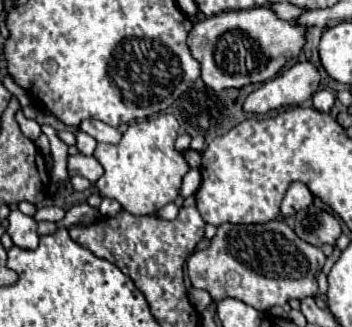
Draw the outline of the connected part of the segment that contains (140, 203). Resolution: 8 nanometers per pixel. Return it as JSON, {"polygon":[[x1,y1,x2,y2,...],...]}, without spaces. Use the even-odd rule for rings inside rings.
{"polygon":[[158,115,150,121,136,121,122,135,118,145,98,143,94,157,102,163,104,175,96,189,102,197,116,199,124,211,132,215,156,215,164,205,180,195,182,177,190,169,182,153,174,149,178,135,178,121,174,115]]}

